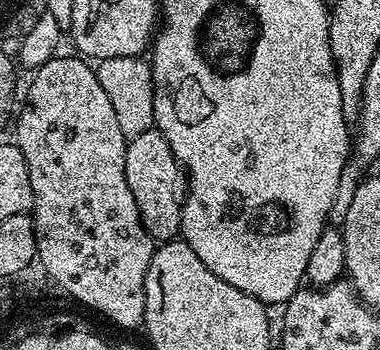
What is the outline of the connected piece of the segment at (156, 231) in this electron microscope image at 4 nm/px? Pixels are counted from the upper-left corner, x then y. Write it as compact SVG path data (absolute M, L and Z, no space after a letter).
M152 127L128 140L125 151L125 179L129 183L129 191L133 191L133 203L137 203L141 223L145 231L149 231L152 241L162 243L176 240L181 233L185 173L162 131Z

